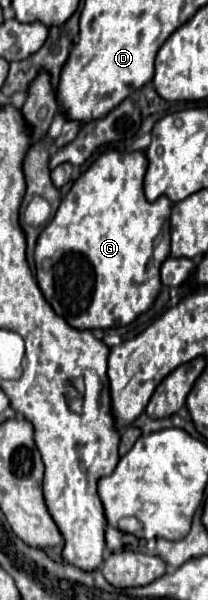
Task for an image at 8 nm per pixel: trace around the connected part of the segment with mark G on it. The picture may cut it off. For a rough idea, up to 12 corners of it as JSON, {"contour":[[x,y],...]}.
{"contour":[[109,150],[35,246],[77,330],[127,326],[161,292],[171,202],[143,152]]}

